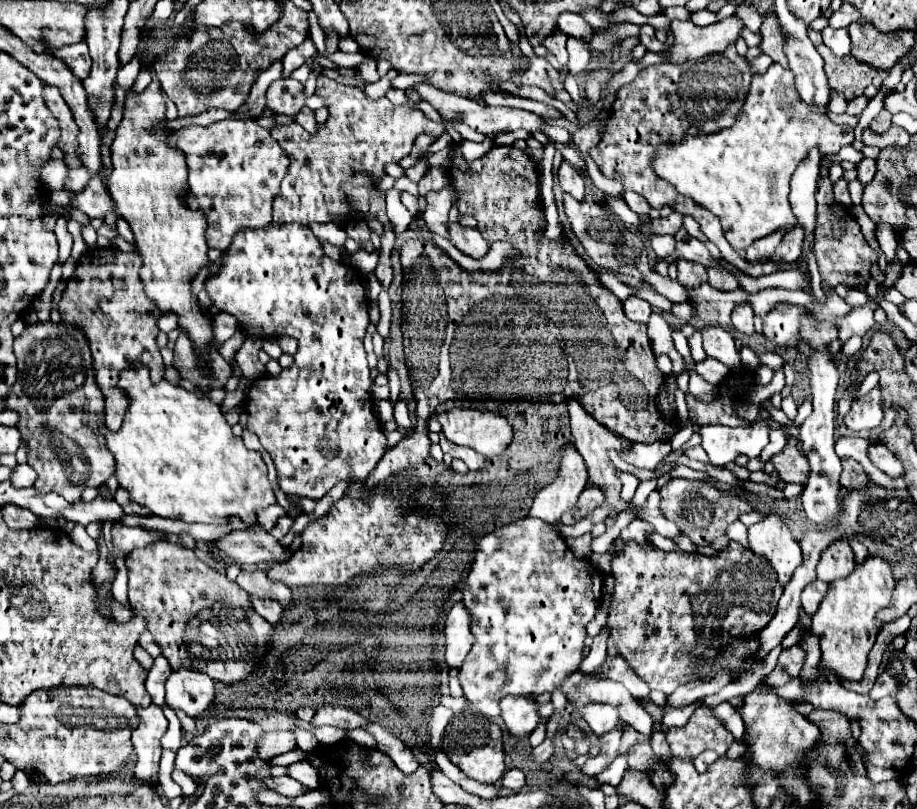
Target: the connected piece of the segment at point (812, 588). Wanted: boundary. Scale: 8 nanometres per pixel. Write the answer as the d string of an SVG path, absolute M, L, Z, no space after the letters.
M821 580L811 582L811 584L803 590L803 594L801 594L801 606L803 606L803 610L805 610L809 616L813 616L813 614L817 612L819 604L821 604L821 600L823 600L823 596L825 596L825 592L827 592L827 584L821 582Z

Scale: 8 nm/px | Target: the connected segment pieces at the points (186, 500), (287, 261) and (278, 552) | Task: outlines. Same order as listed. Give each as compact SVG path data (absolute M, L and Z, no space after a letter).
M131 362L125 370L121 370L117 388L123 390L129 400L123 426L117 432L111 432L101 422L99 430L105 436L109 452L115 456L117 482L131 494L133 502L149 508L153 514L163 518L221 526L229 526L227 518L233 514L251 524L259 508L275 504L275 494L267 480L267 466L261 460L261 454L247 450L243 440L233 436L231 426L221 414L221 408L207 396L187 392L167 380L153 384L147 368L141 362Z
M269 224L269 226L261 228L261 230L245 230L245 234L237 234L237 238L233 240L233 246L229 246L227 252L225 252L225 264L221 266L219 274L209 278L207 282L204 282L204 286L207 288L207 292L211 294L213 304L221 312L233 314L239 321L241 328L249 336L258 336L258 334L263 334L266 337L293 336L299 342L299 348L297 348L297 354L295 354L295 362L289 368L281 370L279 376L263 376L263 378L255 380L251 384L251 390L249 390L249 396L247 396L247 416L249 416L247 428L259 436L261 446L271 454L273 464L277 468L277 484L279 484L279 488L285 494L291 494L291 496L305 496L305 498L311 498L311 500L319 500L339 480L353 478L357 482L357 480L367 478L369 472L377 466L377 462L385 454L387 438L381 432L381 424L379 424L377 416L369 410L369 408L373 408L373 398L371 398L371 384L373 384L373 380L369 376L367 354L365 354L365 348L363 348L363 338L365 338L365 332L367 332L367 326L369 326L369 314L367 314L367 292L365 292L365 286L363 286L361 272L355 270L351 264L335 262L329 256L325 256L321 242L313 236L313 232L307 226L297 226L297 224L293 224L293 226L277 226L277 224Z
M251 528L247 532L233 532L215 540L219 554L213 558L223 566L257 564L257 562L287 562L289 548L283 548L267 530Z

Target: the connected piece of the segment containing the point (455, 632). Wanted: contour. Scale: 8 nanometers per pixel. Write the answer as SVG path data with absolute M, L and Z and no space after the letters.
M457 602L451 612L447 614L445 624L445 638L447 638L447 664L457 668L467 658L475 636L471 634L471 614L463 602Z

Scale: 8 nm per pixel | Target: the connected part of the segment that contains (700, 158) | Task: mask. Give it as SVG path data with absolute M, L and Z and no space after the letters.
M771 64L765 74L753 76L745 104L737 114L733 126L715 134L685 136L683 140L663 142L653 156L653 170L679 194L689 196L703 208L711 210L721 220L727 242L735 250L745 250L755 240L771 234L773 230L779 230L781 226L795 226L789 206L789 180L805 154L813 146L819 146L821 154L835 154L849 142L853 142L853 130L849 126L833 124L825 114L817 114L813 106L801 102L793 86L793 72L781 68L779 64Z

